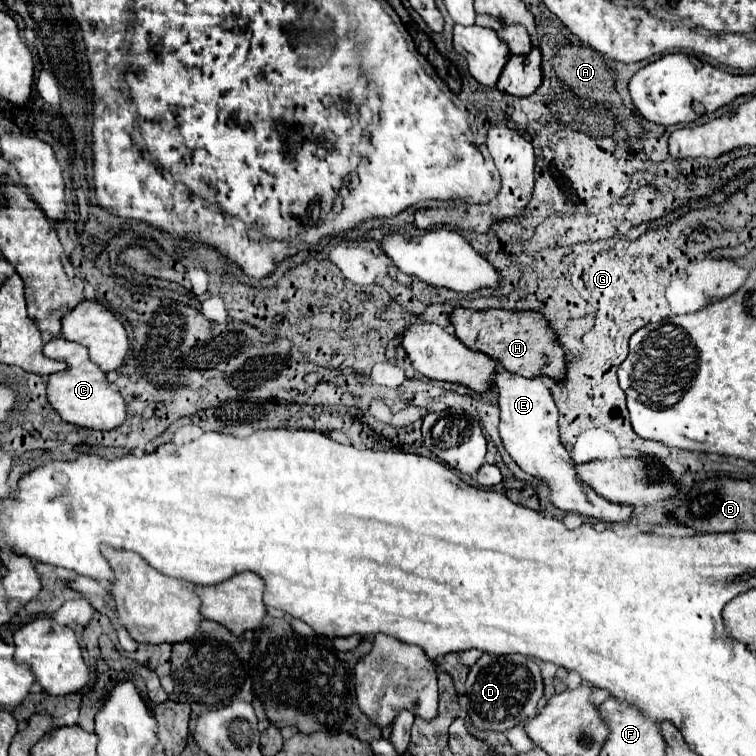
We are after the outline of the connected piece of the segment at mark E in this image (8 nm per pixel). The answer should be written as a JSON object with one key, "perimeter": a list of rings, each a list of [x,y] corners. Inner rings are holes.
{"perimeter":[[[498,364],[494,384],[500,390],[500,436],[506,452],[514,462],[528,474],[538,476],[552,488],[552,502],[560,510],[600,518],[604,522],[622,522],[632,514],[632,506],[614,504],[598,496],[588,484],[582,484],[582,478],[576,472],[576,462],[570,458],[558,436],[558,408],[550,390],[546,388],[540,376],[522,378],[518,374],[504,372]]]}

